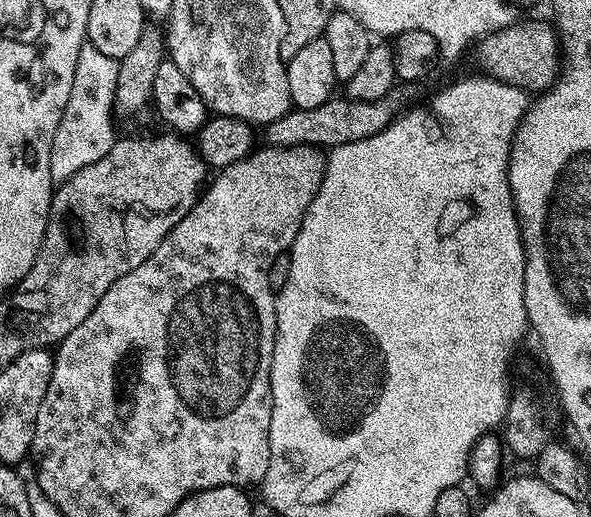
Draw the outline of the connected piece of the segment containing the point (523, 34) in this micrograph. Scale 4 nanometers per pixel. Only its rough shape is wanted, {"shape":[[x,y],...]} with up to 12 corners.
{"shape":[[518,21],[476,43],[490,78],[550,90],[563,69],[559,35]]}

